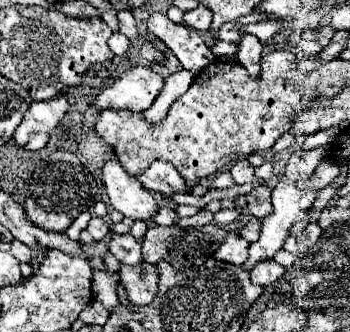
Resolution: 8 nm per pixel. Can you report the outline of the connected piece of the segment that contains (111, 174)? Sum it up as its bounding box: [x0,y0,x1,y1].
[102,152,158,224]

